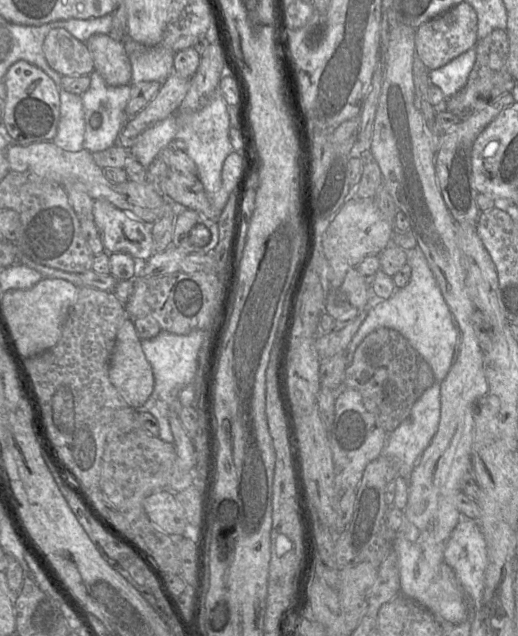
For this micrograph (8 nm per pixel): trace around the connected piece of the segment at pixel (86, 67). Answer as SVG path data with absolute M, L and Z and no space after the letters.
M53 28L48 32L43 53L49 66L61 76L89 76L94 70L87 44L65 29Z

